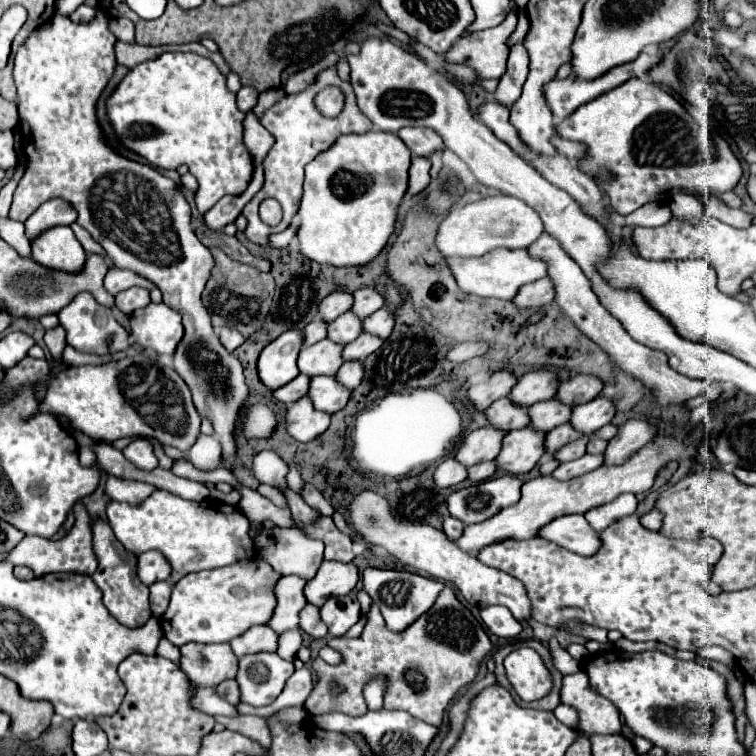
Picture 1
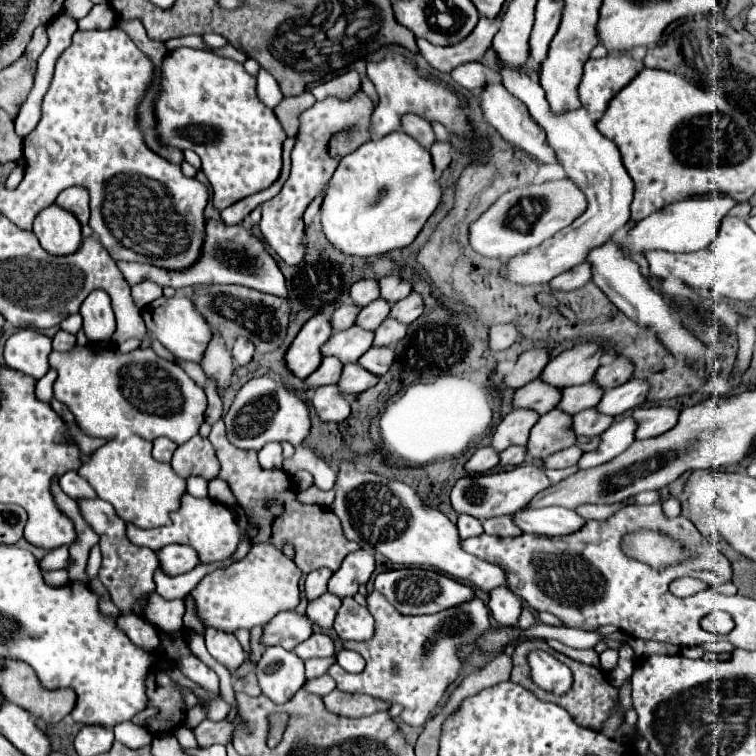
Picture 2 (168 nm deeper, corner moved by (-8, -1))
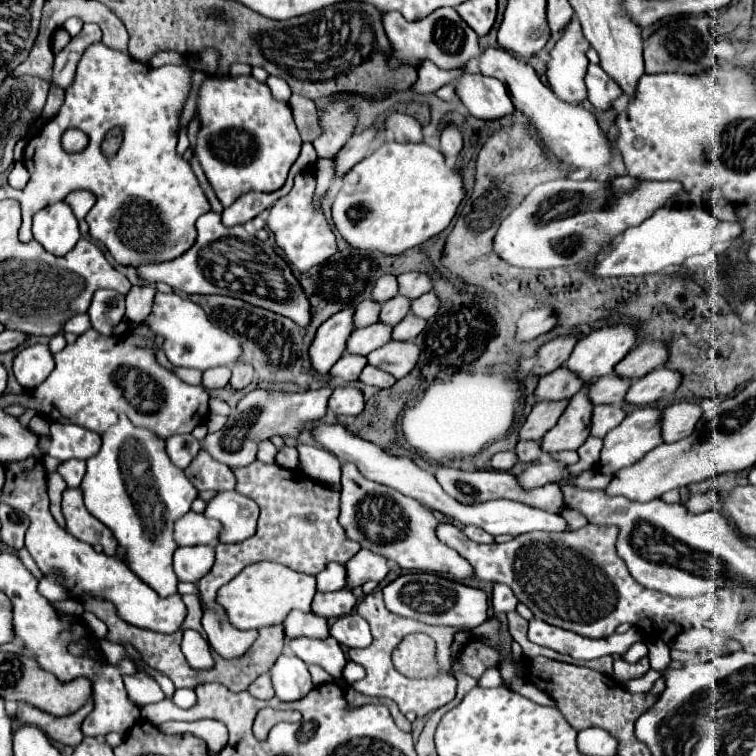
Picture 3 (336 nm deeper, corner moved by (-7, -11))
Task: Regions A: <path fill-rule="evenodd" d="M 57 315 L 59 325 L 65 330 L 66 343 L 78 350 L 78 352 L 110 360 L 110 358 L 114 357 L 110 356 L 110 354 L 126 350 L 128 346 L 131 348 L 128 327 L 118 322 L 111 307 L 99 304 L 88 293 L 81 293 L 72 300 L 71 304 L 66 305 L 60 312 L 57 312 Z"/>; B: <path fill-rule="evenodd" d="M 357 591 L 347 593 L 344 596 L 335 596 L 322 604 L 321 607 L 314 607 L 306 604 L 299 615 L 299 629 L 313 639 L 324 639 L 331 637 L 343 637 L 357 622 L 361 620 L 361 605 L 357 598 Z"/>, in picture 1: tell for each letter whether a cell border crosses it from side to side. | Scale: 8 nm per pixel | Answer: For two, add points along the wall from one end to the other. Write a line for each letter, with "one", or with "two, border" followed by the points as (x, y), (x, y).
A: one
B: two, border (319, 607), (319, 617), (327, 627), (329, 635)

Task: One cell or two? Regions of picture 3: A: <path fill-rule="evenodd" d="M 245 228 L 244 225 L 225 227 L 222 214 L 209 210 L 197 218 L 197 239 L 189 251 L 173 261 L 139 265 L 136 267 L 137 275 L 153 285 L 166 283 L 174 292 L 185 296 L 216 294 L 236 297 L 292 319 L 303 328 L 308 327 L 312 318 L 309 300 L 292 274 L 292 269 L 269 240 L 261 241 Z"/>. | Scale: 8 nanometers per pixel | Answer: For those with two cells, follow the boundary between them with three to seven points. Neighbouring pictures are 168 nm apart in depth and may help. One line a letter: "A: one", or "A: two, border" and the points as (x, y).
A: one

